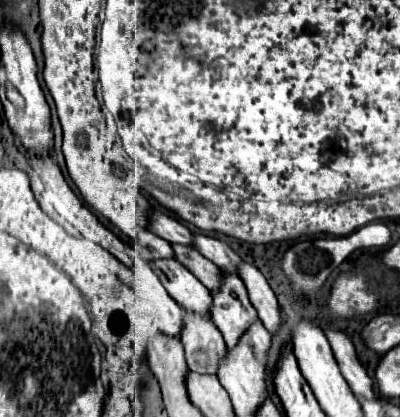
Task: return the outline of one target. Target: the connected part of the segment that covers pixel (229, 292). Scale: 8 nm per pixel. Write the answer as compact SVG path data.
M224 274L222 290L214 294L212 320L222 332L228 350L240 342L242 334L252 324L258 322L258 314L246 294L246 286L240 278L234 278L234 274Z

